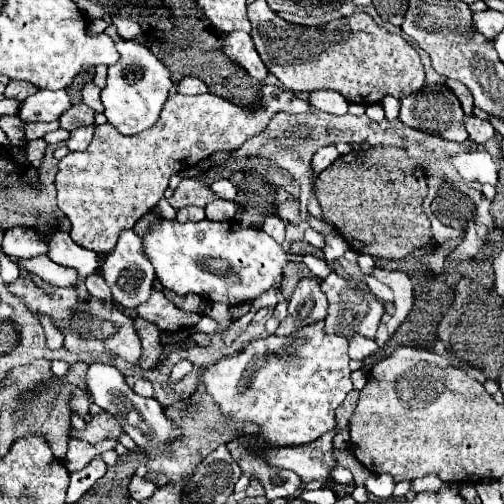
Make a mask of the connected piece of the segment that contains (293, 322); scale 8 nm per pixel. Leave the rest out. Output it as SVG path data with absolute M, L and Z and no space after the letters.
M302 278L292 298L288 300L288 318L280 322L280 328L276 330L276 334L278 336L292 334L306 324L324 320L326 308L328 308L328 300L326 300L326 294L320 290L320 280Z

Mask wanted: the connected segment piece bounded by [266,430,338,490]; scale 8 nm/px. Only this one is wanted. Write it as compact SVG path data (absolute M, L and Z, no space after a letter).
M338 430L326 432L326 436L320 436L312 444L304 446L270 448L266 452L268 464L296 472L302 478L302 490L304 490L304 486L312 480L330 478L332 470L338 466L332 452L332 440L336 434Z

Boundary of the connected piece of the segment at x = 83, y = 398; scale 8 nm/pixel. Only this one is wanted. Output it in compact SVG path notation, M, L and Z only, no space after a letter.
M74 388L72 396L70 396L70 400L68 400L68 406L70 406L72 414L78 414L80 418L84 418L84 416L88 414L88 410L90 410L90 404L92 404L92 400L90 400L88 390Z

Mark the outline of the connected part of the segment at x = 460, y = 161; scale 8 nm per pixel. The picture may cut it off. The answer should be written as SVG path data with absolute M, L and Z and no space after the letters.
M474 150L474 152L460 152L450 158L452 166L462 172L462 178L474 180L474 182L488 182L498 184L498 164L492 160L492 156L486 150Z

